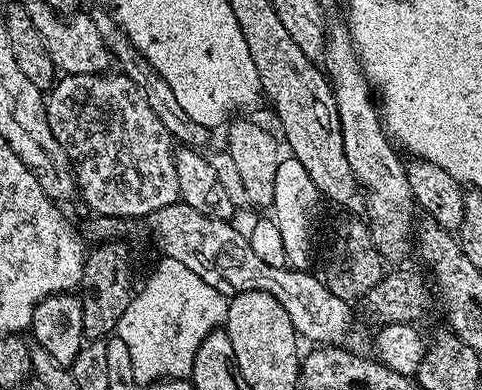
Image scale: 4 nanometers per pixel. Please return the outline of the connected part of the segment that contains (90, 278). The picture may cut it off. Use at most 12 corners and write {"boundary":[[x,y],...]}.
{"boundary":[[127,242],[85,256],[87,340],[115,332],[134,294]]}

